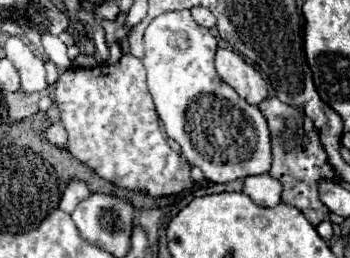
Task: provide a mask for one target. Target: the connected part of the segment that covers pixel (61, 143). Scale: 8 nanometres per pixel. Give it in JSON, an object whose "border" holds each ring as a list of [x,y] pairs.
{"border":[[[60,120],[52,122],[46,130],[44,130],[44,140],[54,146],[54,148],[60,148],[60,150],[66,150],[66,130],[64,130],[64,124]]]}

